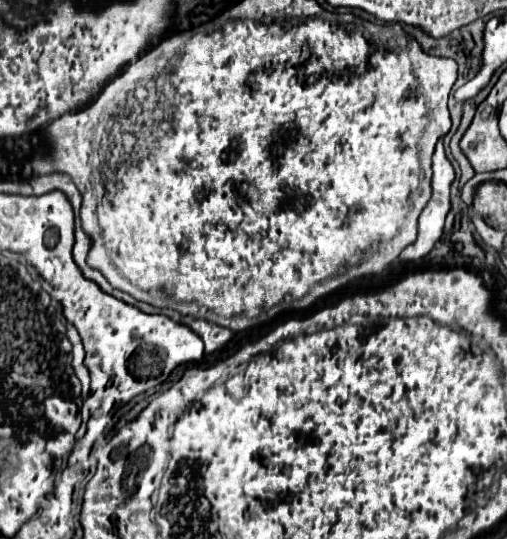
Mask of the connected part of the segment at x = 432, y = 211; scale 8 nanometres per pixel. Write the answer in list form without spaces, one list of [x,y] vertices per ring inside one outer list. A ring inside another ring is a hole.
[[[438,142],[438,146],[436,146],[432,170],[434,170],[432,198],[430,198],[428,206],[424,208],[424,212],[420,214],[418,240],[412,246],[408,246],[396,262],[418,260],[418,258],[426,256],[442,236],[444,218],[450,210],[450,186],[452,186],[452,180],[454,180],[454,168],[452,168],[452,164],[448,162],[448,158],[444,154],[442,142]]]

